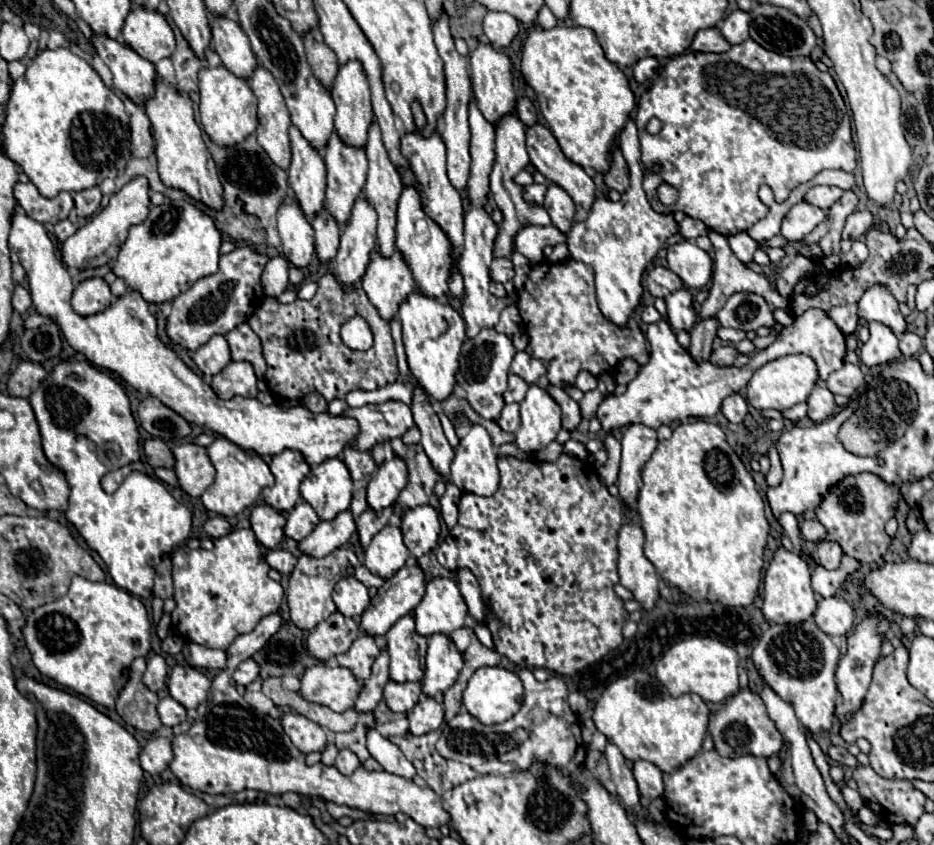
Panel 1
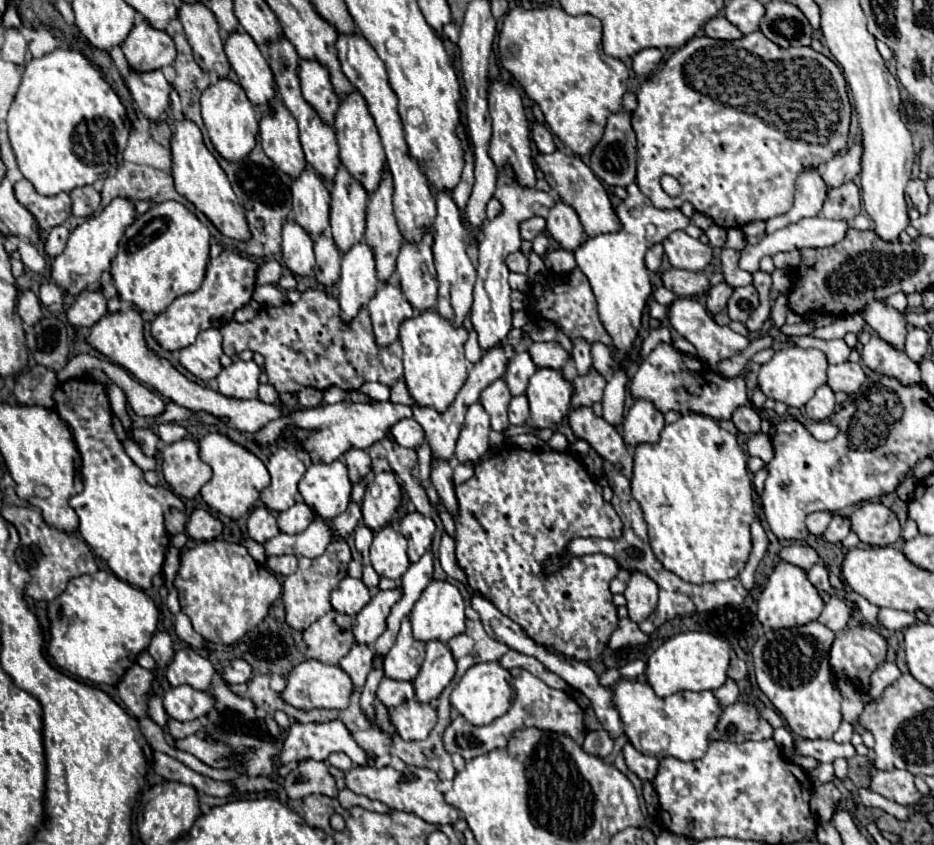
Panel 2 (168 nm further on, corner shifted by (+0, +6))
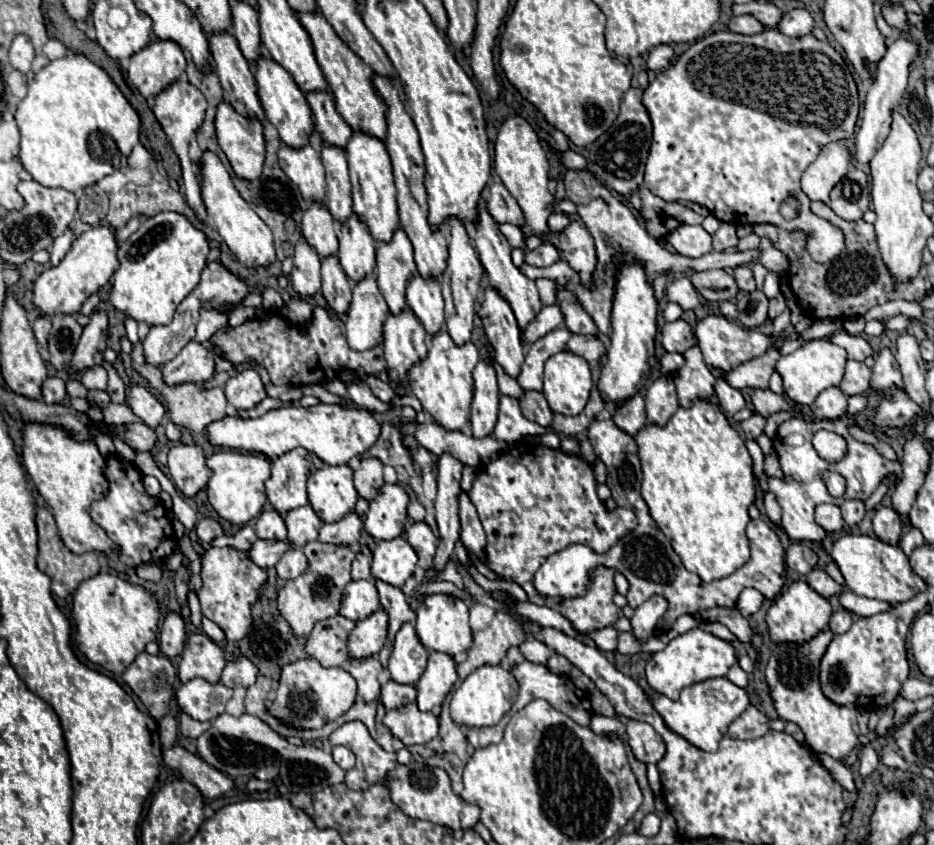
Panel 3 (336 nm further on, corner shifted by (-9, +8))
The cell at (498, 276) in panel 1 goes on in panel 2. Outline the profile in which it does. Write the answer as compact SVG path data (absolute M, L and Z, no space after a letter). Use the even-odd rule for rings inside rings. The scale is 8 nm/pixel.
M513 252L509 258L507 258L507 266L511 272L521 272L521 274L527 274L527 266L529 266L529 260L523 252Z

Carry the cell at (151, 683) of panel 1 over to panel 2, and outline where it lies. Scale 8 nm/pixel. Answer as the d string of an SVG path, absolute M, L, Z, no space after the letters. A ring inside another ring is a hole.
M155 632L155 636L151 638L151 644L149 644L147 652L155 658L155 662L163 670L169 664L169 660L173 658L173 642L171 642L171 636L167 632Z

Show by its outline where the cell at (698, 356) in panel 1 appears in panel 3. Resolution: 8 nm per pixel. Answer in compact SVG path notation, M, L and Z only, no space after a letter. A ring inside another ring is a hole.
M738 266L738 268L734 268L734 280L736 280L740 292L754 292L754 290L756 290L754 276L752 276L752 270L750 270L748 266Z

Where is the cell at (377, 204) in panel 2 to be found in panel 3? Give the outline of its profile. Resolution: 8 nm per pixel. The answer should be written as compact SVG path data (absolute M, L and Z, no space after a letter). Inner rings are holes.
M402 228L394 230L392 240L378 242L376 246L376 280L382 296L388 302L390 312L406 308L406 284L416 272L412 244Z

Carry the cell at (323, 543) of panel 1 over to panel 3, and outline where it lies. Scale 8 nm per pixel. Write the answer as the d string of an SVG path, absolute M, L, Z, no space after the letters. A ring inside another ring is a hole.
M256 540L254 546L248 550L248 554L260 568L272 568L278 564L282 554L290 548L294 548L294 546L288 540L286 542L282 542L282 540Z

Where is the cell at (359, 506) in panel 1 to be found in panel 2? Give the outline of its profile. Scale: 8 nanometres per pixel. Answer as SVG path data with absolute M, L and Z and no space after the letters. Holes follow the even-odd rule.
M351 502L343 514L339 514L337 518L333 518L329 522L329 528L331 528L331 532L335 536L349 538L353 534L353 530L357 528L359 522L361 522L361 508L359 508L359 504Z

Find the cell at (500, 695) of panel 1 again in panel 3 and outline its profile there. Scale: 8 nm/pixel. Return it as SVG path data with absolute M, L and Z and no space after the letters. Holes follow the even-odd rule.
M482 666L474 670L460 688L454 690L452 702L450 702L450 714L456 724L468 724L468 726L494 726L498 720L512 708L514 700L514 676L504 670L502 666Z

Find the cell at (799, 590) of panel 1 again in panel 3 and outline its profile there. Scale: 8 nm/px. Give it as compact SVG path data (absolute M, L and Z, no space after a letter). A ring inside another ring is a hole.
M794 580L782 592L772 600L768 612L766 612L766 624L770 632L770 638L774 642L806 642L812 636L816 636L822 628L828 626L832 614L830 602L820 596L806 580Z

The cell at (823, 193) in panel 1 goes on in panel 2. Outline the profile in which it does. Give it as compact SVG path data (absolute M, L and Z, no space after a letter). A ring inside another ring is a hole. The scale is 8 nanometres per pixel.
M857 136L855 144L849 146L849 150L843 156L833 156L827 164L821 166L821 176L829 184L829 188L851 182L855 174L861 172L861 154L863 154L863 146Z

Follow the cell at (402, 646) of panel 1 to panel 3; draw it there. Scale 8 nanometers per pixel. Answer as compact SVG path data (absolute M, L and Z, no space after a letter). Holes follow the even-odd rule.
M406 622L396 634L388 662L392 680L400 684L416 684L426 668L426 660L428 660L428 650L418 640L414 626Z

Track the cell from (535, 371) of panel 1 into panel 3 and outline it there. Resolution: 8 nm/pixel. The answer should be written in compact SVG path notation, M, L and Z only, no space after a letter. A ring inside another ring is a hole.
M572 336L566 344L566 350L586 358L590 364L606 354L606 348L598 336Z

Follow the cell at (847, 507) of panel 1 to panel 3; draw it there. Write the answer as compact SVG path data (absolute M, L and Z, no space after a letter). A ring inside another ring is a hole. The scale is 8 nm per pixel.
M878 506L874 514L874 534L888 544L898 544L902 538L902 518L894 508Z

